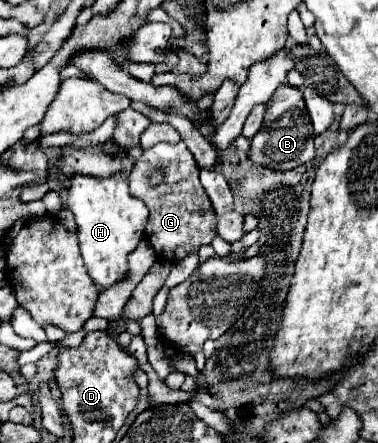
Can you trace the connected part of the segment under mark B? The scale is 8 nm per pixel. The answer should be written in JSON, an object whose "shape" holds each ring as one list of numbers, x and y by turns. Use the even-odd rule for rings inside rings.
{"shape":[[282,85,280,89,276,89,272,99,268,101,264,125,252,139,248,157,258,165,276,171,288,171,314,159,314,129,308,117,308,109,304,105,304,95,298,87]]}

